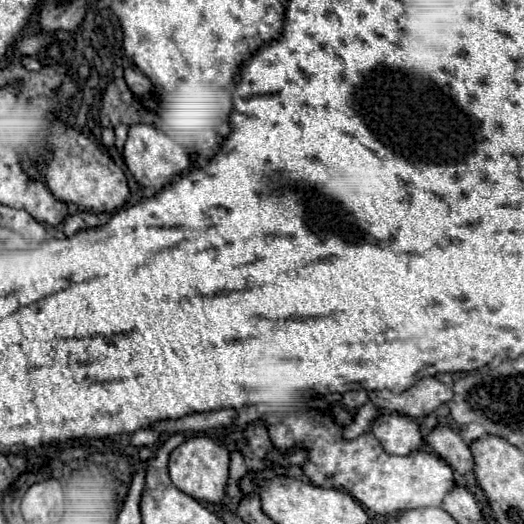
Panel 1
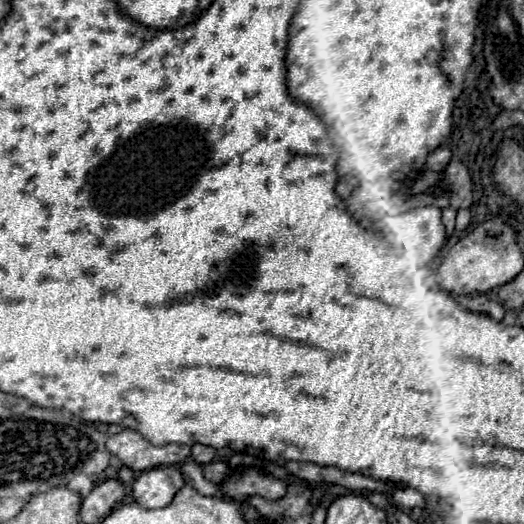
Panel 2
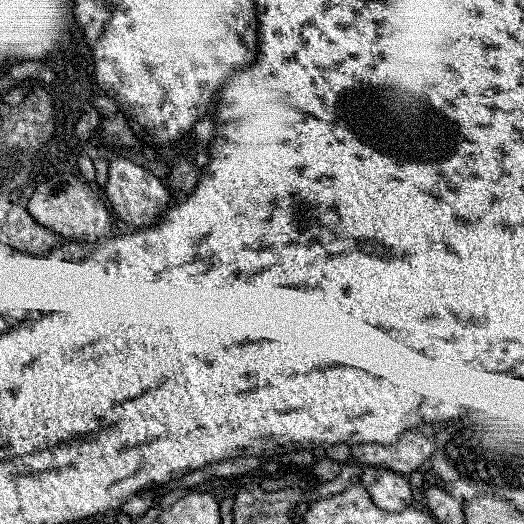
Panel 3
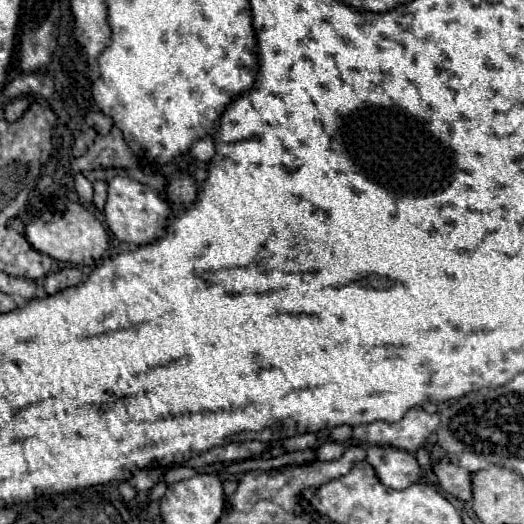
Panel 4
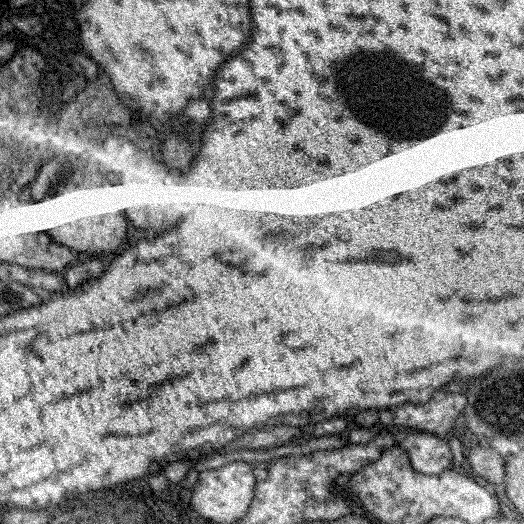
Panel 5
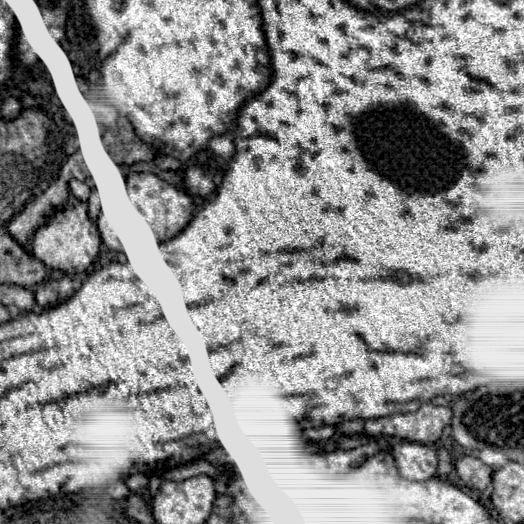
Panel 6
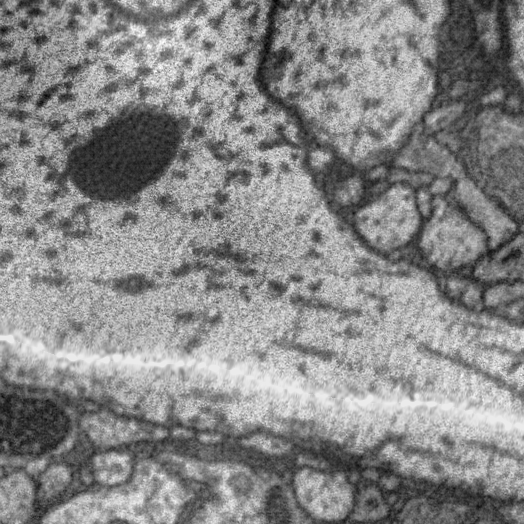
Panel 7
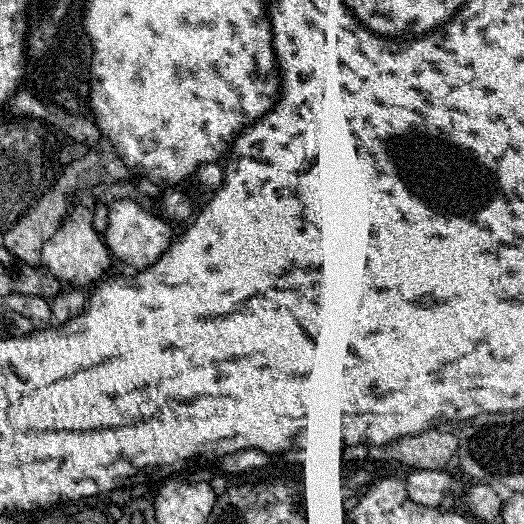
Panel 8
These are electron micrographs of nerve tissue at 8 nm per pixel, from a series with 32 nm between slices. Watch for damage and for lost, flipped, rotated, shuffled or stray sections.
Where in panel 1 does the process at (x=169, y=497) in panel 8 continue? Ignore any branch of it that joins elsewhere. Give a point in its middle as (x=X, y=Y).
(x=200, y=468)

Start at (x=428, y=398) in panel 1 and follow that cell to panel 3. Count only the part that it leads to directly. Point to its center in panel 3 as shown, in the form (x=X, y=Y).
(x=412, y=449)

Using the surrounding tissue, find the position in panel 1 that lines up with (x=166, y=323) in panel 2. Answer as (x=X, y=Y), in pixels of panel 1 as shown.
(x=396, y=271)

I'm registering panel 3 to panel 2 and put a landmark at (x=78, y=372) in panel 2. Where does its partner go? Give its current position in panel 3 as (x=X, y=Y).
(x=467, y=338)

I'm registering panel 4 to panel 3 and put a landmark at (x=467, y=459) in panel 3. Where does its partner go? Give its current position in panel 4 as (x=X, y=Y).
(x=472, y=431)

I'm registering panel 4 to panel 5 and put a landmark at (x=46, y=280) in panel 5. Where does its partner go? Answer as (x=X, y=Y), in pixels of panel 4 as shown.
(x=26, y=289)

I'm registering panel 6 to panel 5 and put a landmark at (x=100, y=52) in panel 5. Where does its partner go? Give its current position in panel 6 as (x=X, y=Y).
(x=122, y=100)

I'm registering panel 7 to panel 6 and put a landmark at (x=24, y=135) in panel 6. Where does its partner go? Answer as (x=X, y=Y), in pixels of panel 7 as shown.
(x=500, y=133)

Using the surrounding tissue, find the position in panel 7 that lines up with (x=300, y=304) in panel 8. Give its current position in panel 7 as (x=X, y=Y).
(x=223, y=287)

